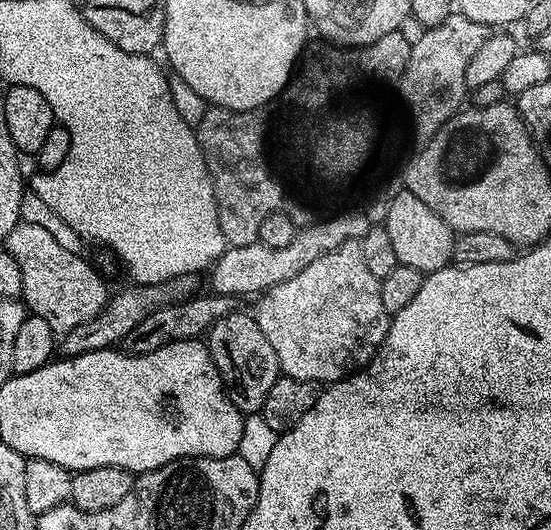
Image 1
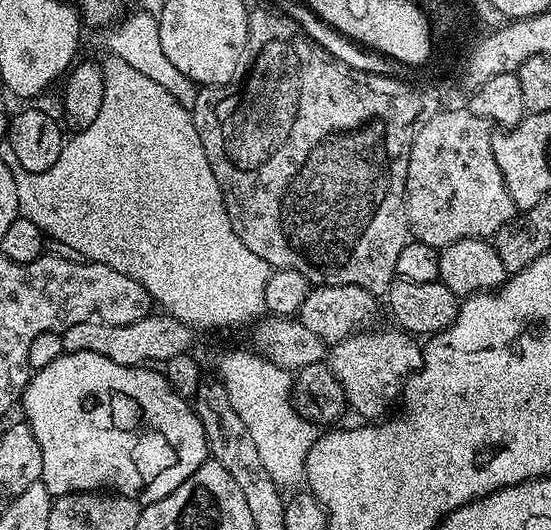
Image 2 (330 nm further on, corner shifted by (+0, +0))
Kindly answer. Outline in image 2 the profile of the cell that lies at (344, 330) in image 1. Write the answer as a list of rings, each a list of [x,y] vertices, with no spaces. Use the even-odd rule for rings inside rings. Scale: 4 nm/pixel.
[[[391,327],[385,332],[365,330],[348,336],[342,342],[331,345],[326,356],[326,363],[332,369],[334,378],[342,382],[349,409],[364,416],[360,418],[368,422],[376,422],[389,415],[388,407],[401,399],[405,380],[424,364],[421,345],[409,333],[399,327]]]

